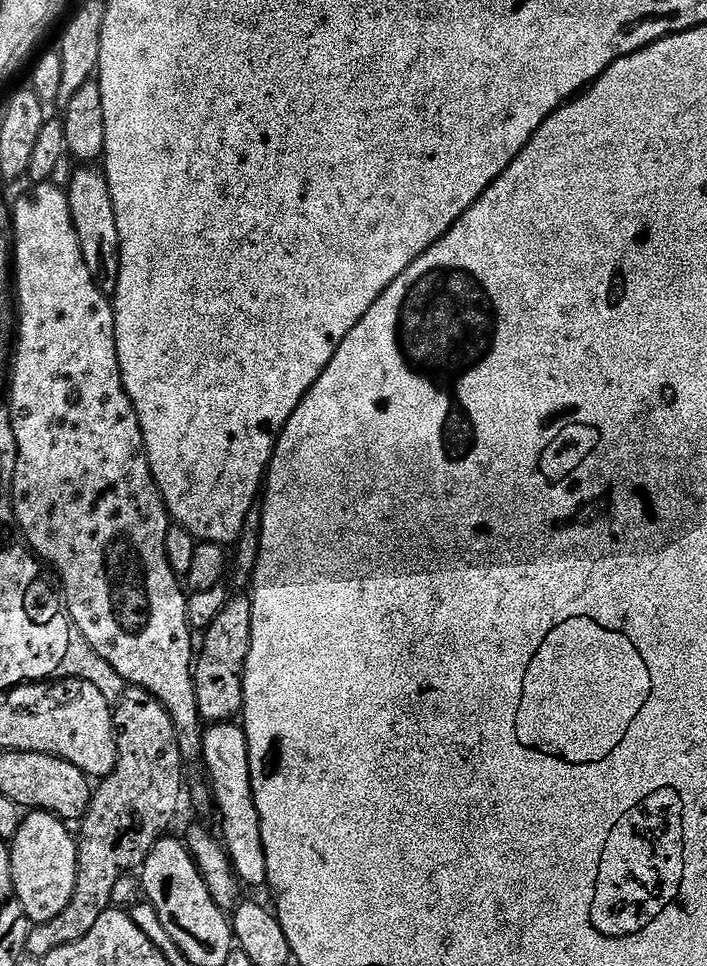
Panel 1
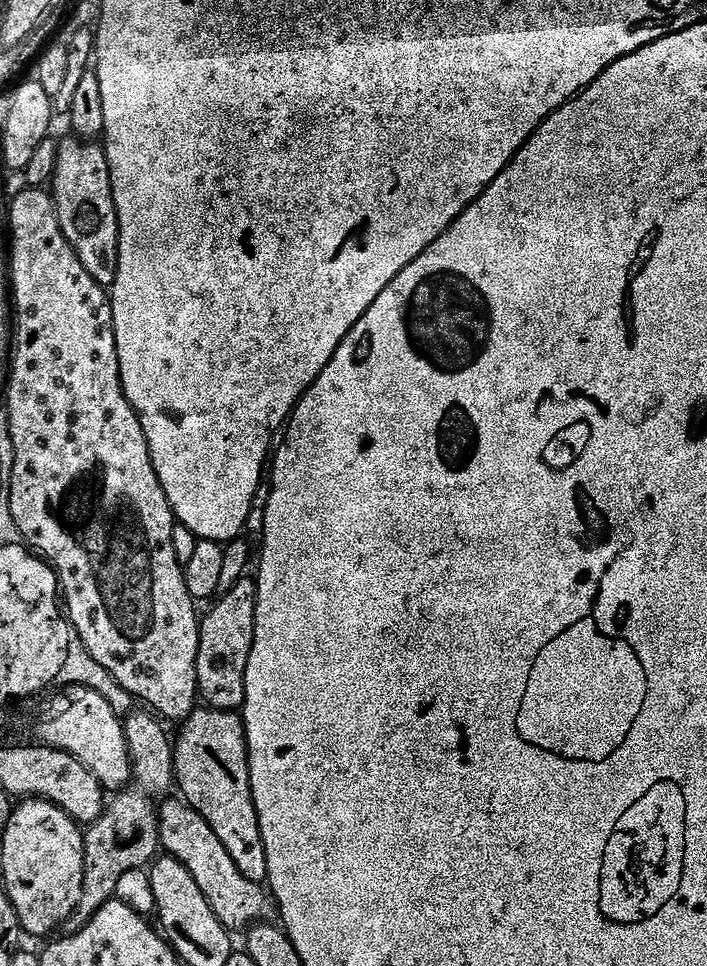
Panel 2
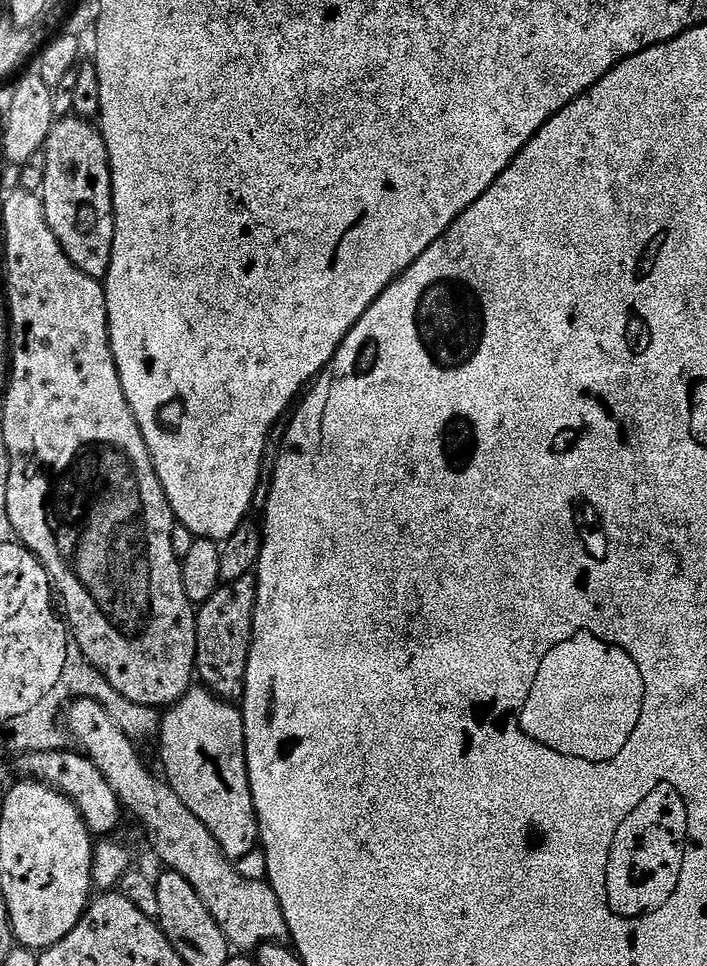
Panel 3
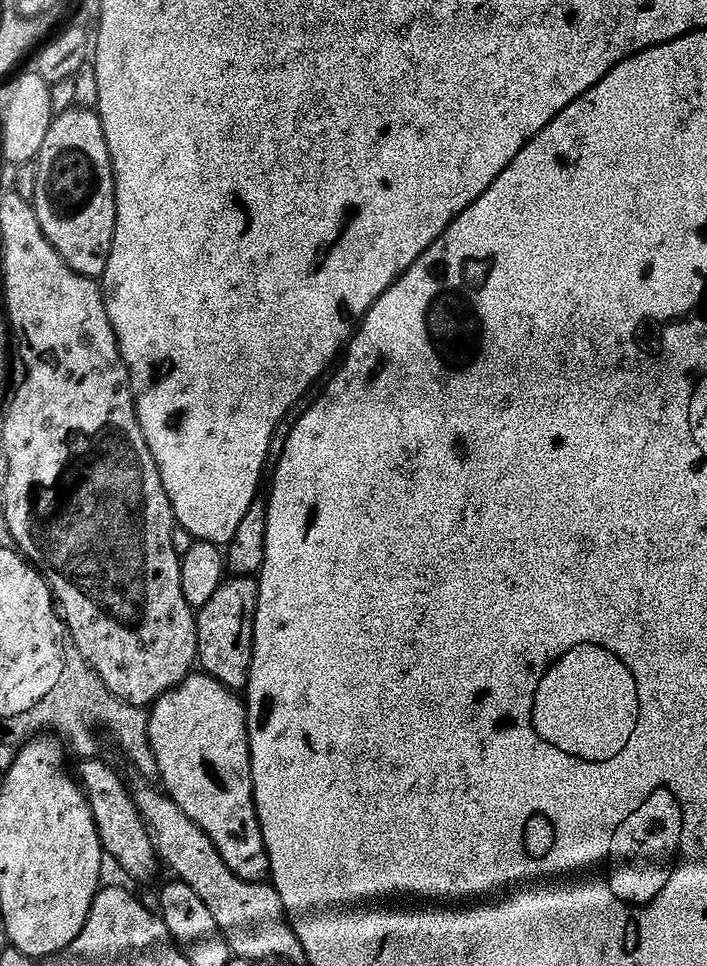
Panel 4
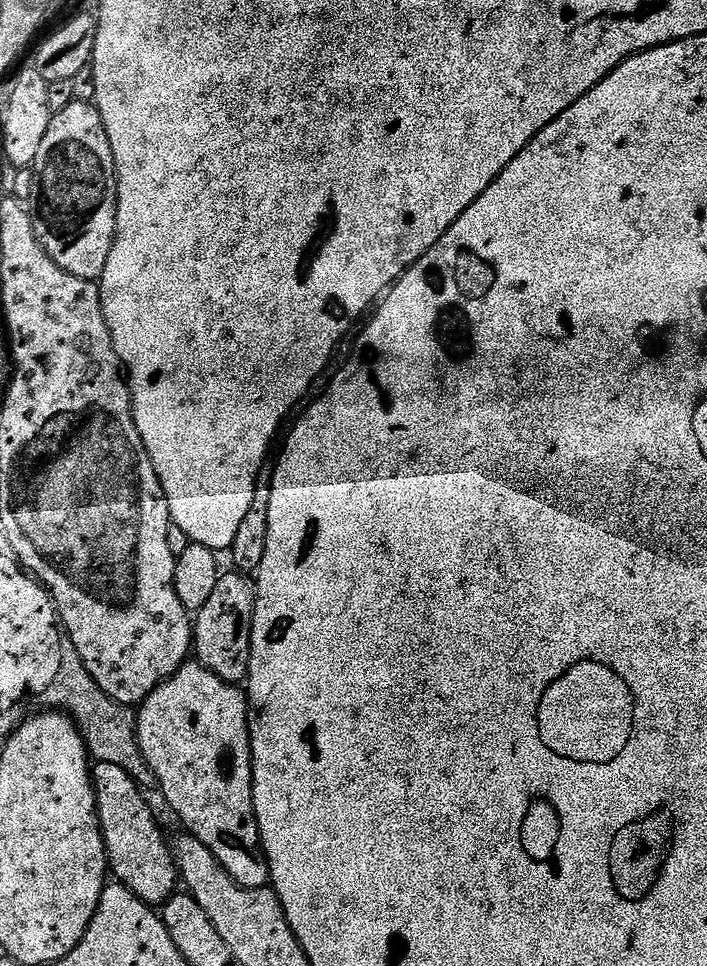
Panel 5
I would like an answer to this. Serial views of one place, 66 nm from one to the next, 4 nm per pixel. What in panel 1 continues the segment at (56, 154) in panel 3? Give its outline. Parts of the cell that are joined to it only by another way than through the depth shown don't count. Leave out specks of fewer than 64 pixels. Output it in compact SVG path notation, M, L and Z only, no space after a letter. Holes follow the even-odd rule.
M80 166L80 169L72 176L72 181L66 184L68 201L70 202L70 214L74 218L74 230L78 230L78 242L82 246L82 254L86 258L86 266L90 266L90 274L105 294L115 293L118 286L118 274L120 273L120 235L118 234L118 222L114 214L114 202L110 198L110 186L103 171L96 166Z

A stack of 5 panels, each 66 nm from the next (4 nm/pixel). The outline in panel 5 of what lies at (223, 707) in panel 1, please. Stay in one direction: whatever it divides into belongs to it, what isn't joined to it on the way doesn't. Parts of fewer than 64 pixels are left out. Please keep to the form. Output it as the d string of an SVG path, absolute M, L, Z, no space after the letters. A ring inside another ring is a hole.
M237 570L225 571L218 586L202 610L194 613L194 656L218 678L240 686L248 679L252 623L256 605L256 581L251 575Z

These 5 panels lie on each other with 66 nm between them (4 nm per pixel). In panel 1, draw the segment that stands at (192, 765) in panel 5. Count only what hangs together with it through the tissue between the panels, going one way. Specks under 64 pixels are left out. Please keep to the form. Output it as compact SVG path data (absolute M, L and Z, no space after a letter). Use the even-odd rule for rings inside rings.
M216 722L205 731L202 745L202 768L205 768L206 779L212 789L212 799L215 811L220 811L220 828L224 831L222 843L228 850L228 857L232 860L232 868L241 885L252 888L264 888L268 883L266 874L266 850L262 846L262 830L258 818L258 806L252 797L252 779L250 778L250 750L248 739L243 727L236 722Z

